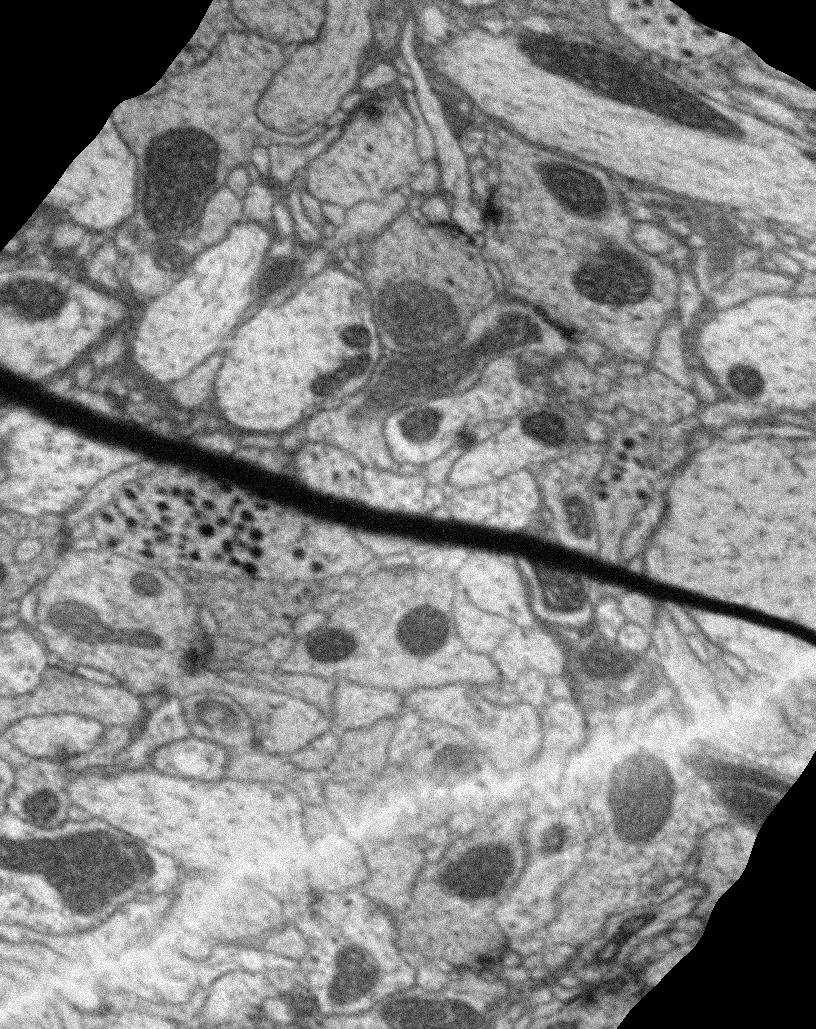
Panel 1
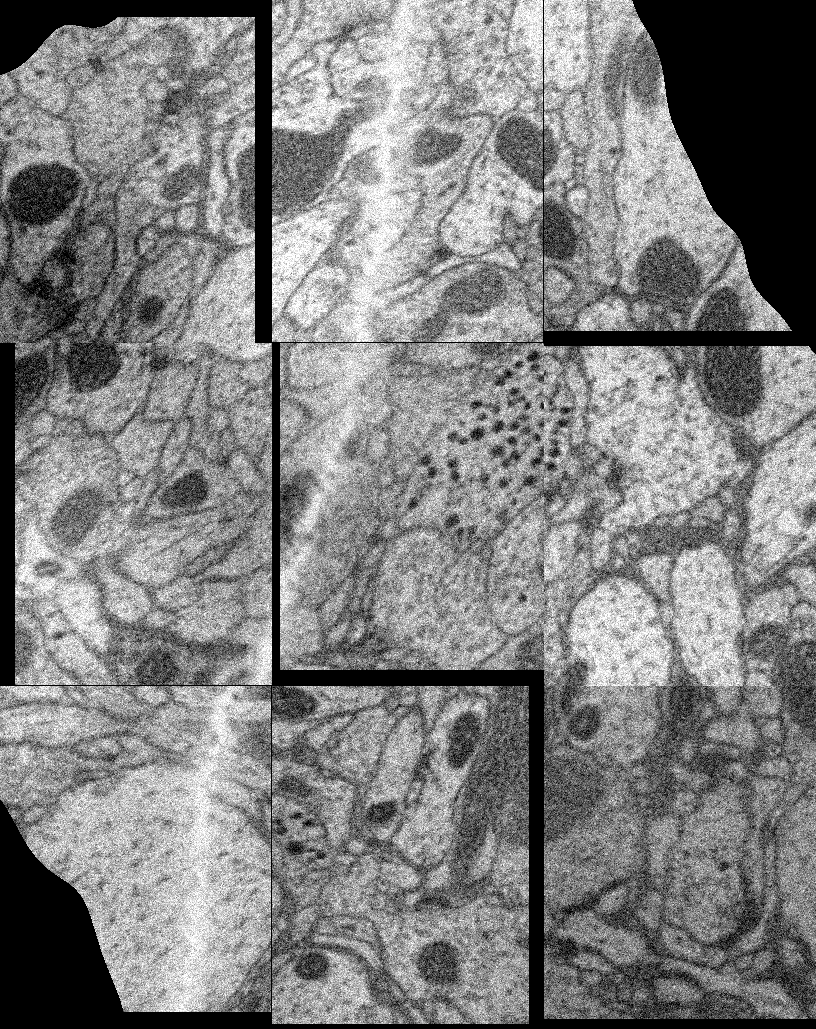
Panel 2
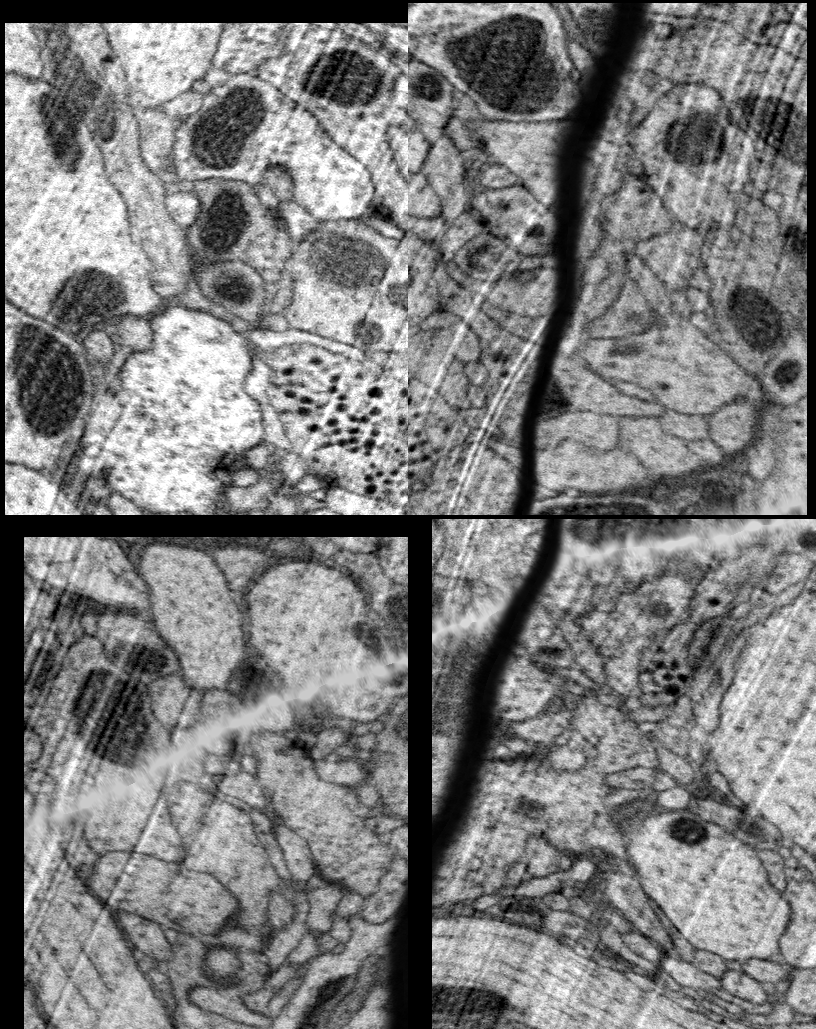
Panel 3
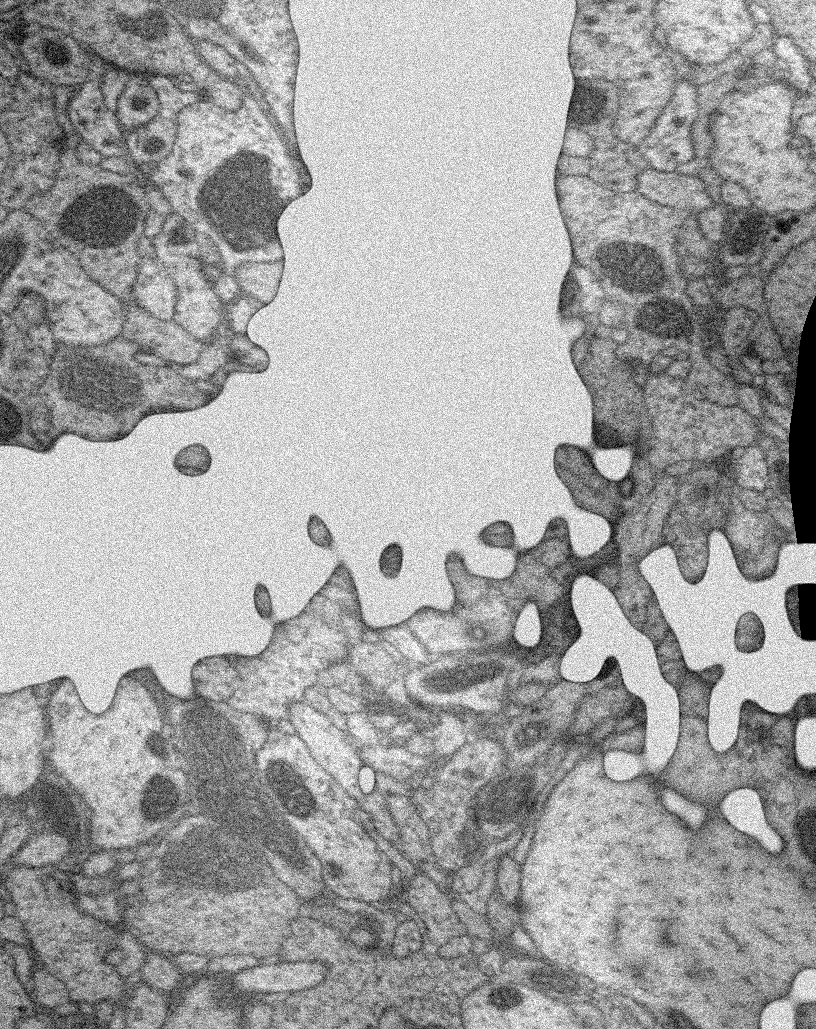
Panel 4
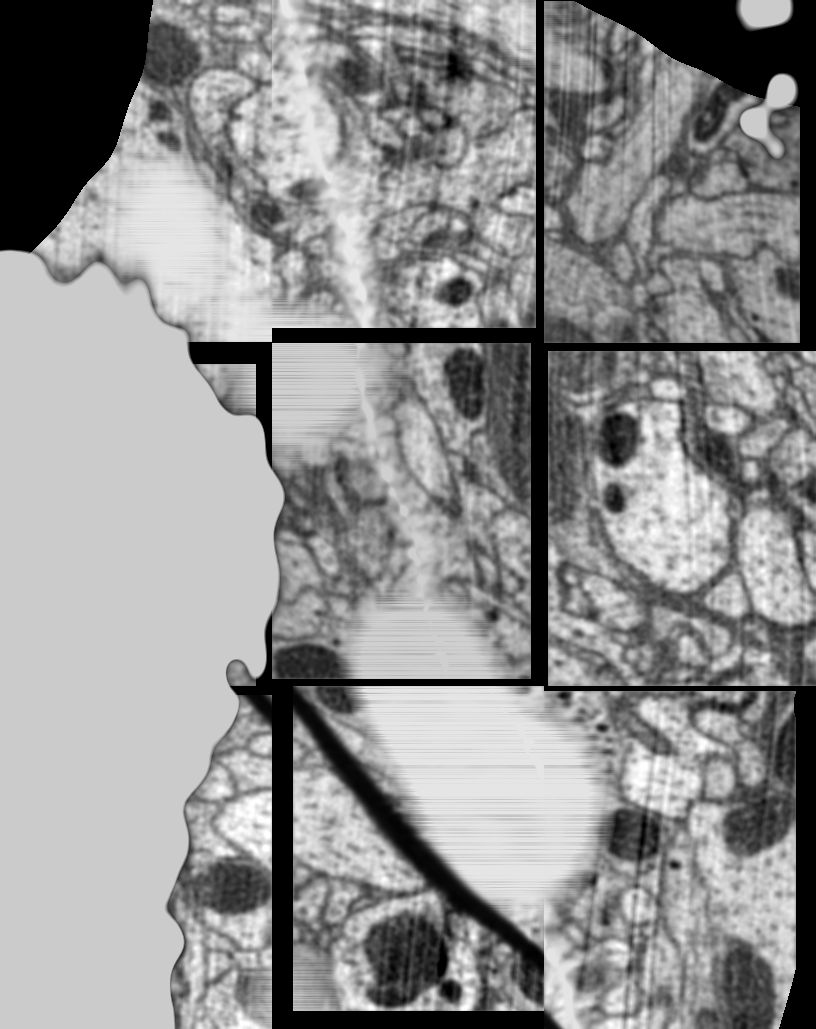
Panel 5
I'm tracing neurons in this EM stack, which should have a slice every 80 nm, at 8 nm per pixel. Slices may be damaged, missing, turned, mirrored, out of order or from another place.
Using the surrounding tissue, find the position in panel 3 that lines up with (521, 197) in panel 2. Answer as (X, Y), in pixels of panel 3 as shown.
(256, 167)

